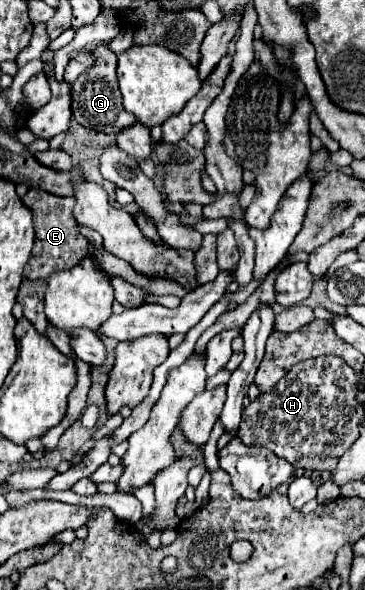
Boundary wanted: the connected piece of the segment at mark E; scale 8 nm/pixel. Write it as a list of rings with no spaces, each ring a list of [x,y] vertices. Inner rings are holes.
[[[31,188],[21,198],[21,202],[31,210],[33,224],[35,224],[35,246],[33,246],[33,252],[31,252],[31,260],[29,260],[27,268],[25,268],[27,278],[31,278],[31,280],[37,280],[37,278],[47,280],[51,276],[51,272],[69,270],[83,256],[87,256],[89,240],[79,234],[79,224],[73,218],[75,198],[71,198],[71,196],[61,198],[61,196],[53,196],[53,194]]]

